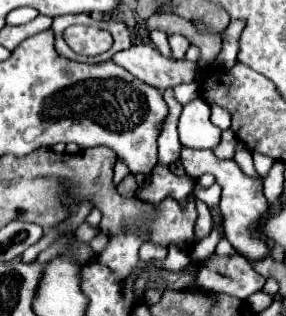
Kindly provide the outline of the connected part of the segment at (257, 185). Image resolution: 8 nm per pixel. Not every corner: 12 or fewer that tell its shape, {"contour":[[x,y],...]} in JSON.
{"contour":[[182,148],[190,178],[222,186],[228,242],[248,262],[266,258],[256,226],[268,216],[262,180],[210,150]]}

